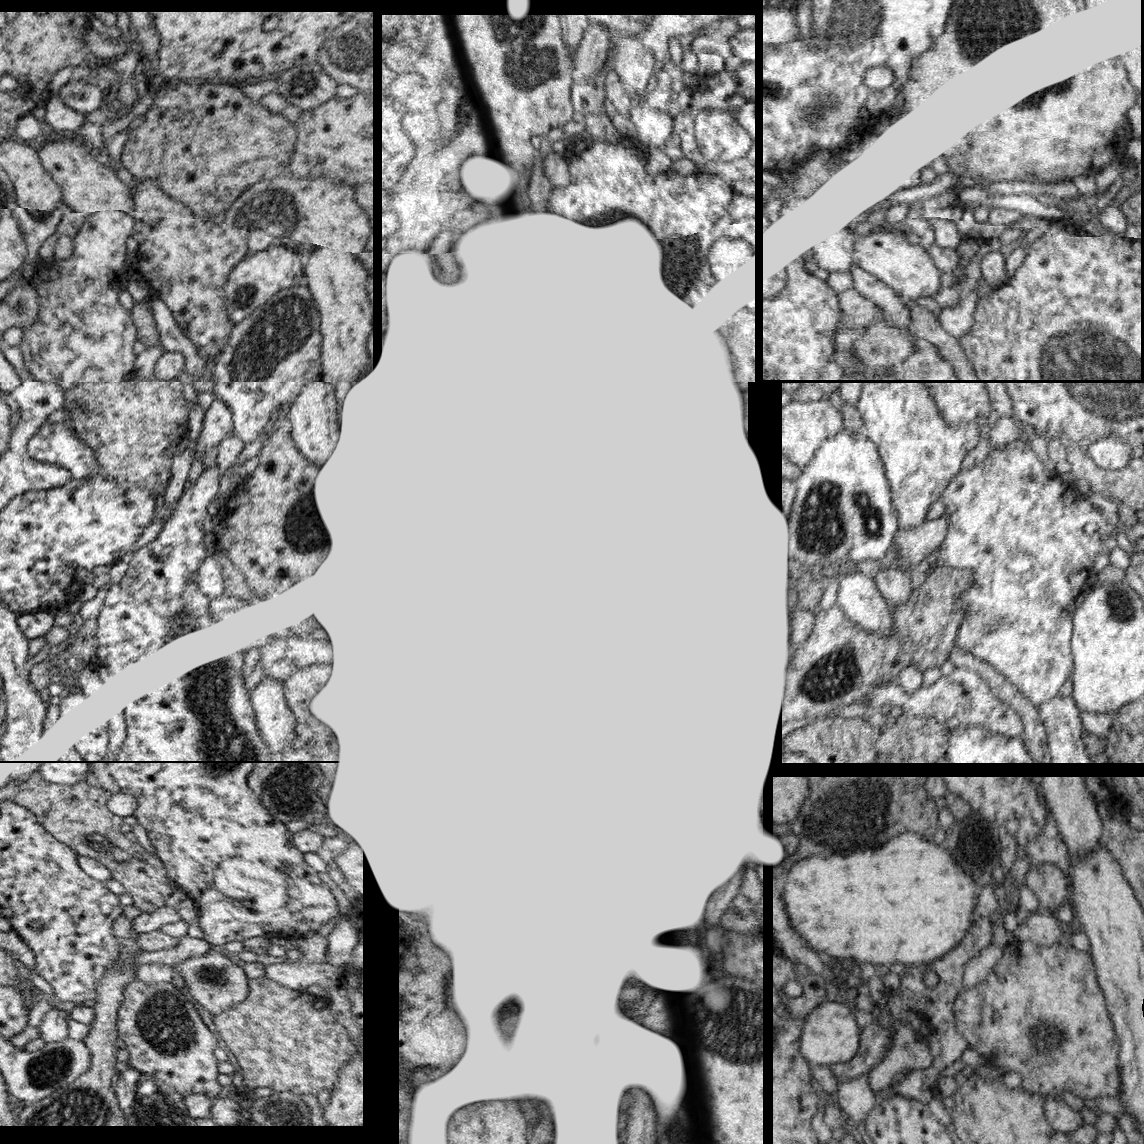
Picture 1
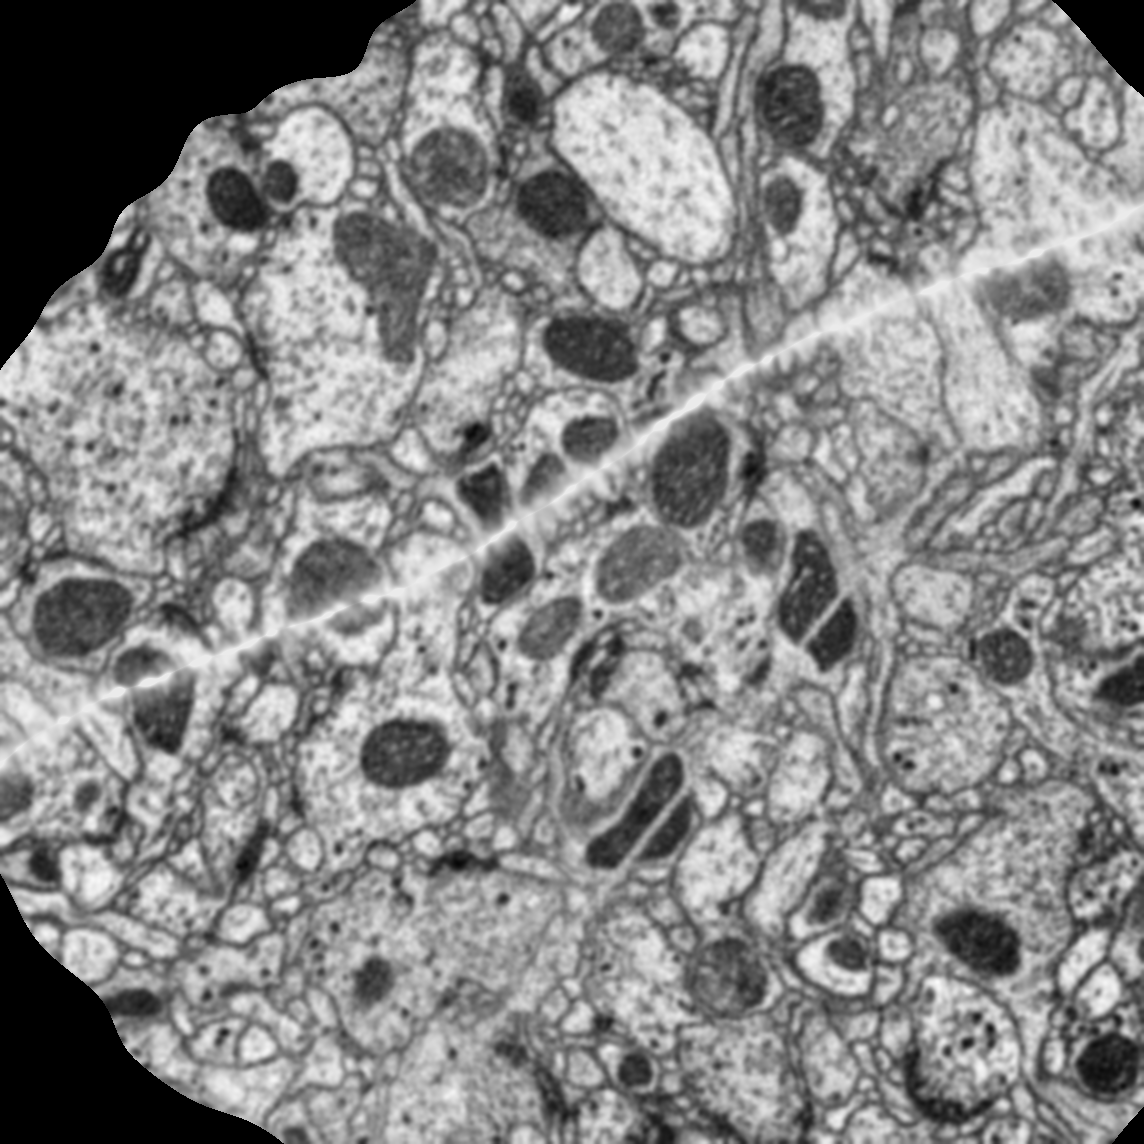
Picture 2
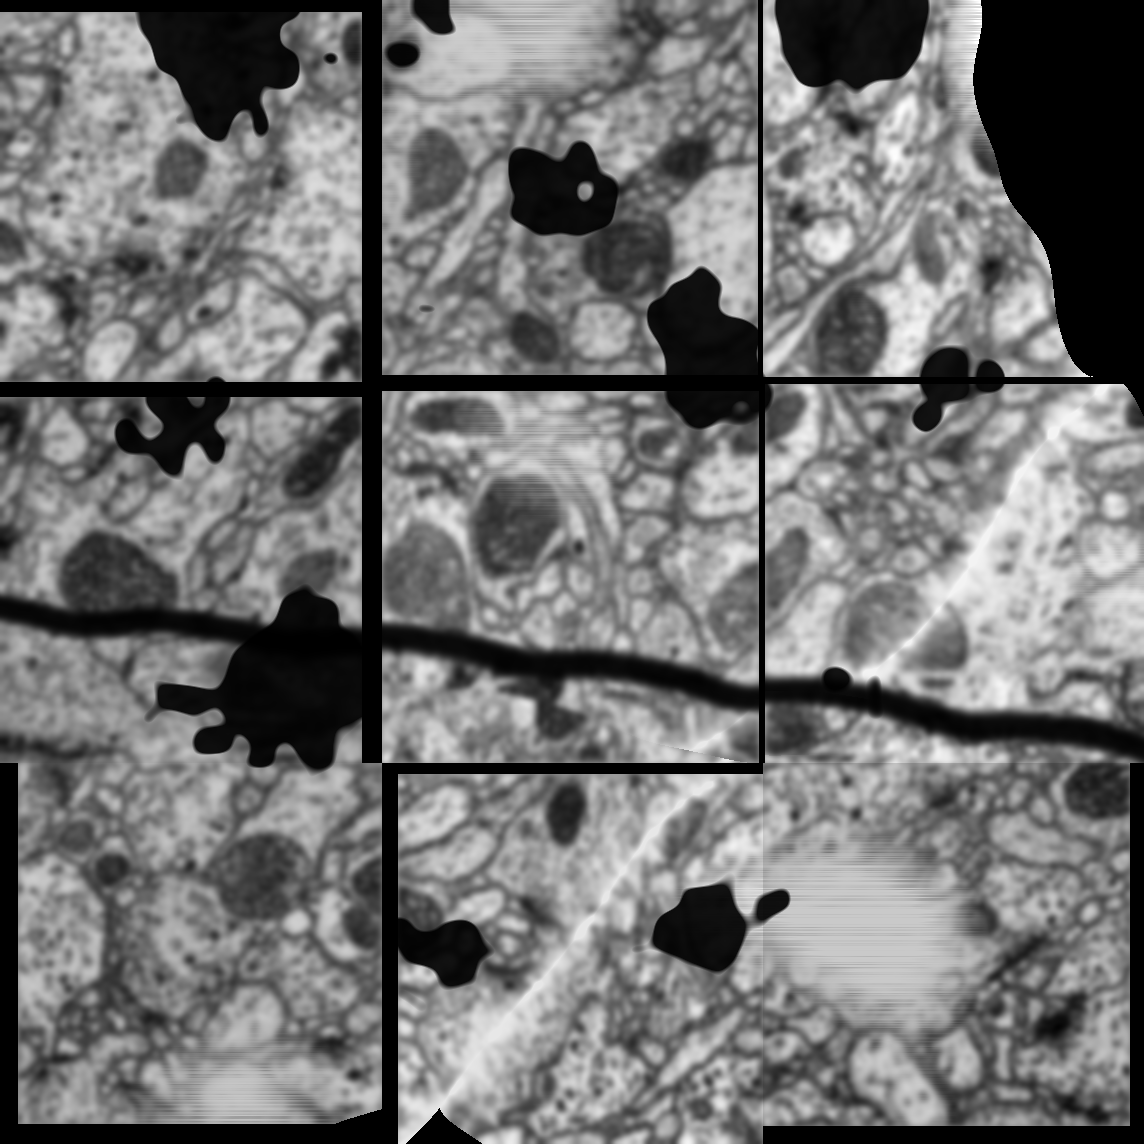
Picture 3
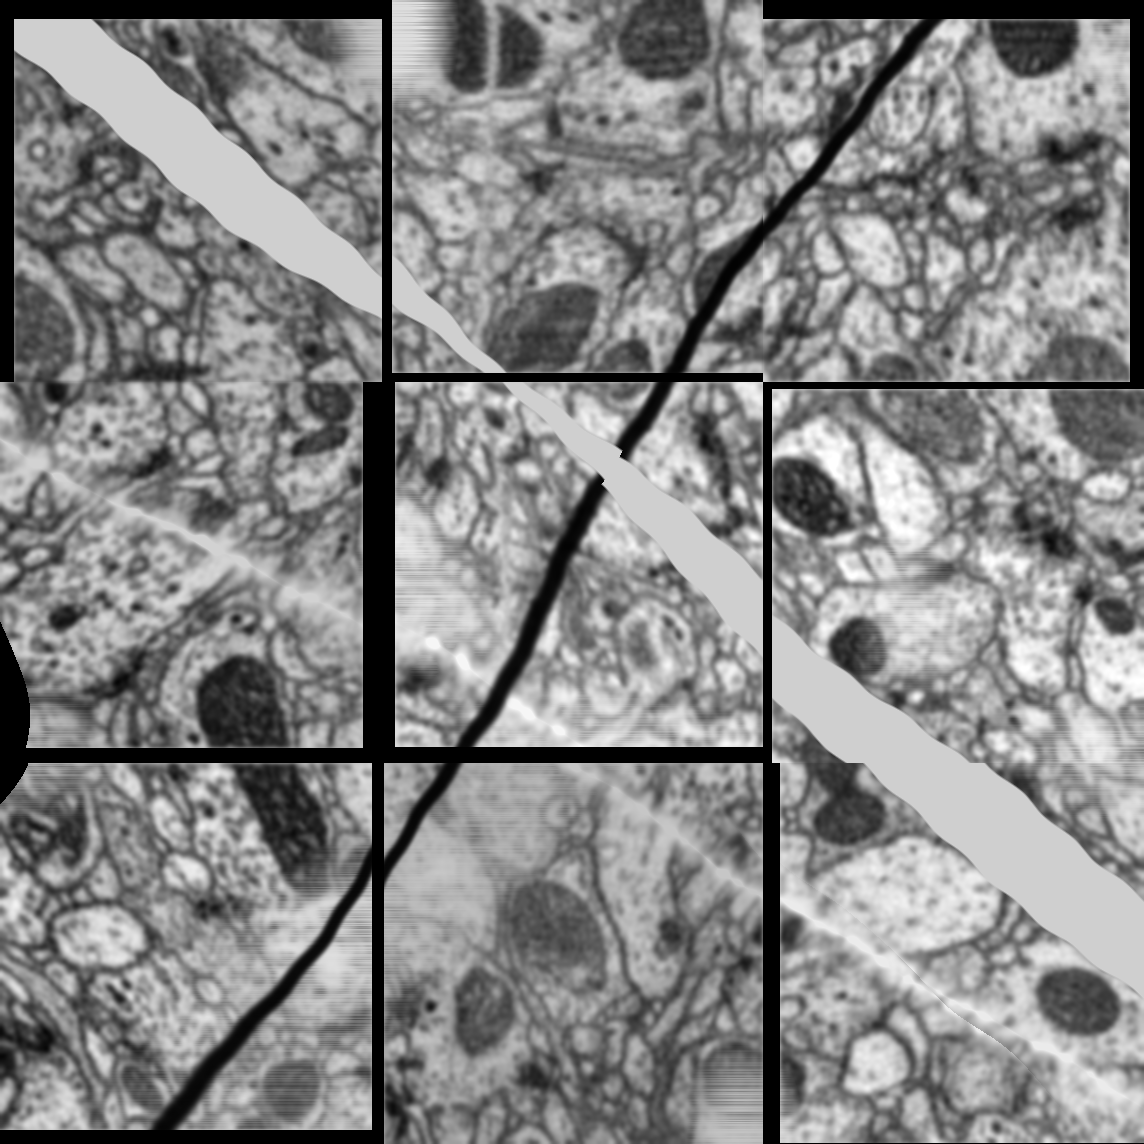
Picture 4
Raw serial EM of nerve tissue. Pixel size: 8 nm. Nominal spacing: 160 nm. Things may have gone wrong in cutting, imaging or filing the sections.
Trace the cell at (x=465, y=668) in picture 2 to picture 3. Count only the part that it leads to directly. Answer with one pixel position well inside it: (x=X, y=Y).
(x=229, y=558)

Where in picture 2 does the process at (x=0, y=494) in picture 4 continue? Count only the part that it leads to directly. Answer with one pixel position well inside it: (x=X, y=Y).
(x=1099, y=995)

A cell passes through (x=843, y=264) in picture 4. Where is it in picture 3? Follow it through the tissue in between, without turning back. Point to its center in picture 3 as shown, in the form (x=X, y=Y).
(x=61, y=438)

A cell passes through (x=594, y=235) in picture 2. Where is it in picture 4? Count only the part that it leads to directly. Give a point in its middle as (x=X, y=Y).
(x=786, y=773)

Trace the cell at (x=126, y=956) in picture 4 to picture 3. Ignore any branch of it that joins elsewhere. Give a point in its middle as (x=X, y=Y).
(x=881, y=1072)

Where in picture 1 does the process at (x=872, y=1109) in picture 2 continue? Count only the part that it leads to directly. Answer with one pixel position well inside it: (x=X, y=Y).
(x=36, y=195)

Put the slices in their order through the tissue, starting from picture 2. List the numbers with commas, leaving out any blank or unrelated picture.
2, 3, 1, 4

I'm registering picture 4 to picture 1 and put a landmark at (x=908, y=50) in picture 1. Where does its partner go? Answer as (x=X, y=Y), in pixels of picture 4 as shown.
(x=960, y=48)

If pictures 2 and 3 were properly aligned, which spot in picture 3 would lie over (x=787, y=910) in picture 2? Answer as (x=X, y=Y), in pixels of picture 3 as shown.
(x=361, y=872)

